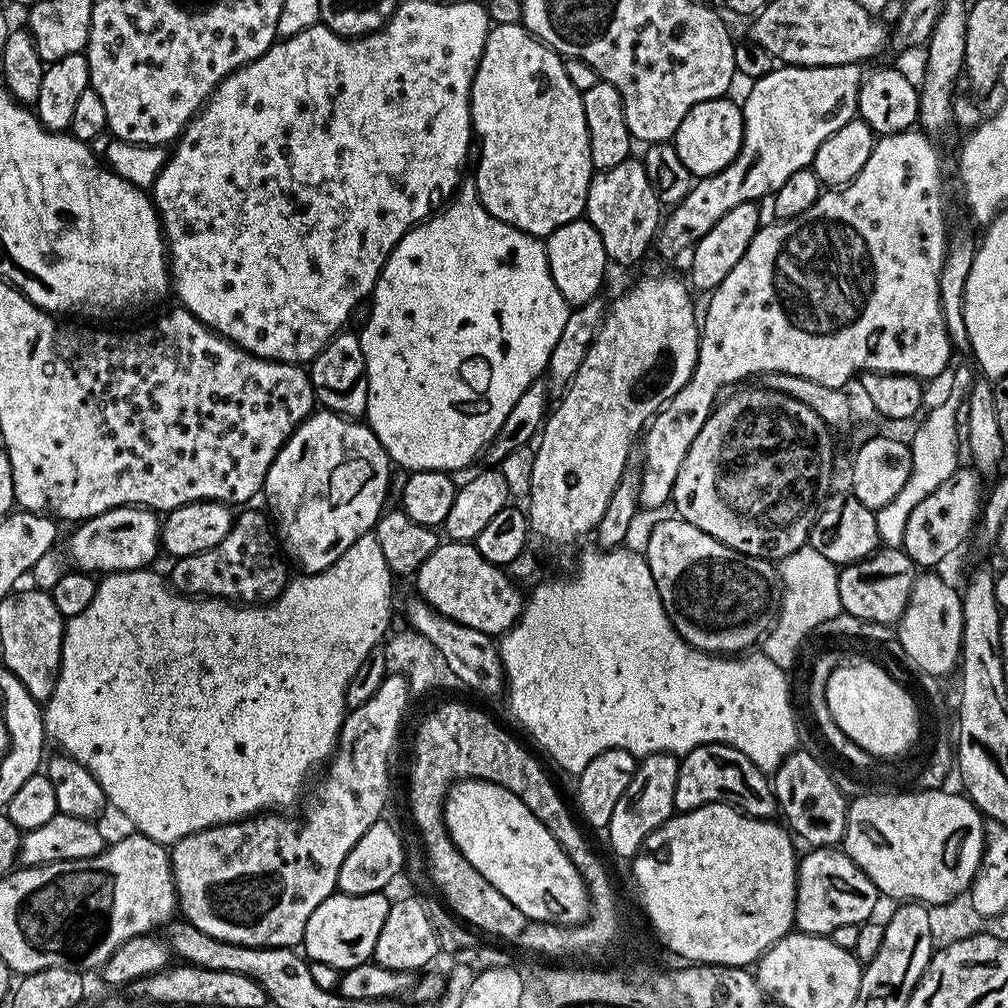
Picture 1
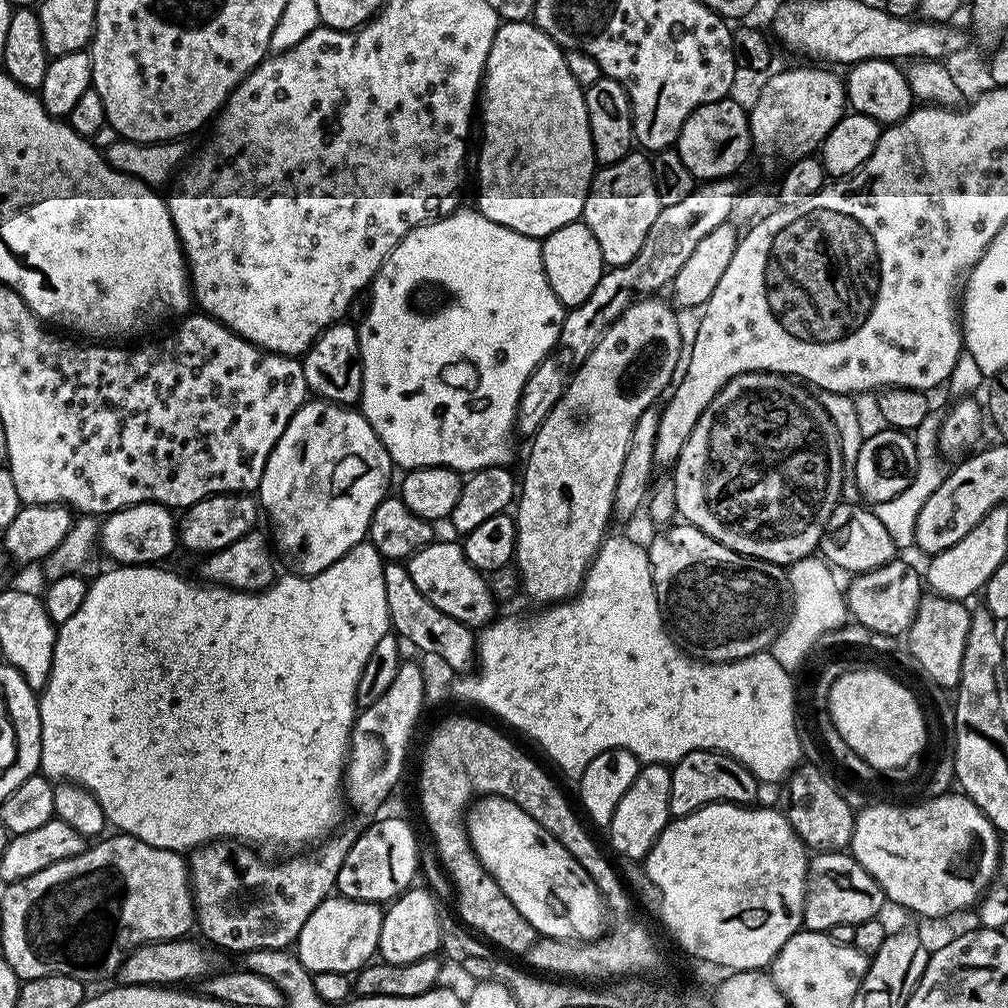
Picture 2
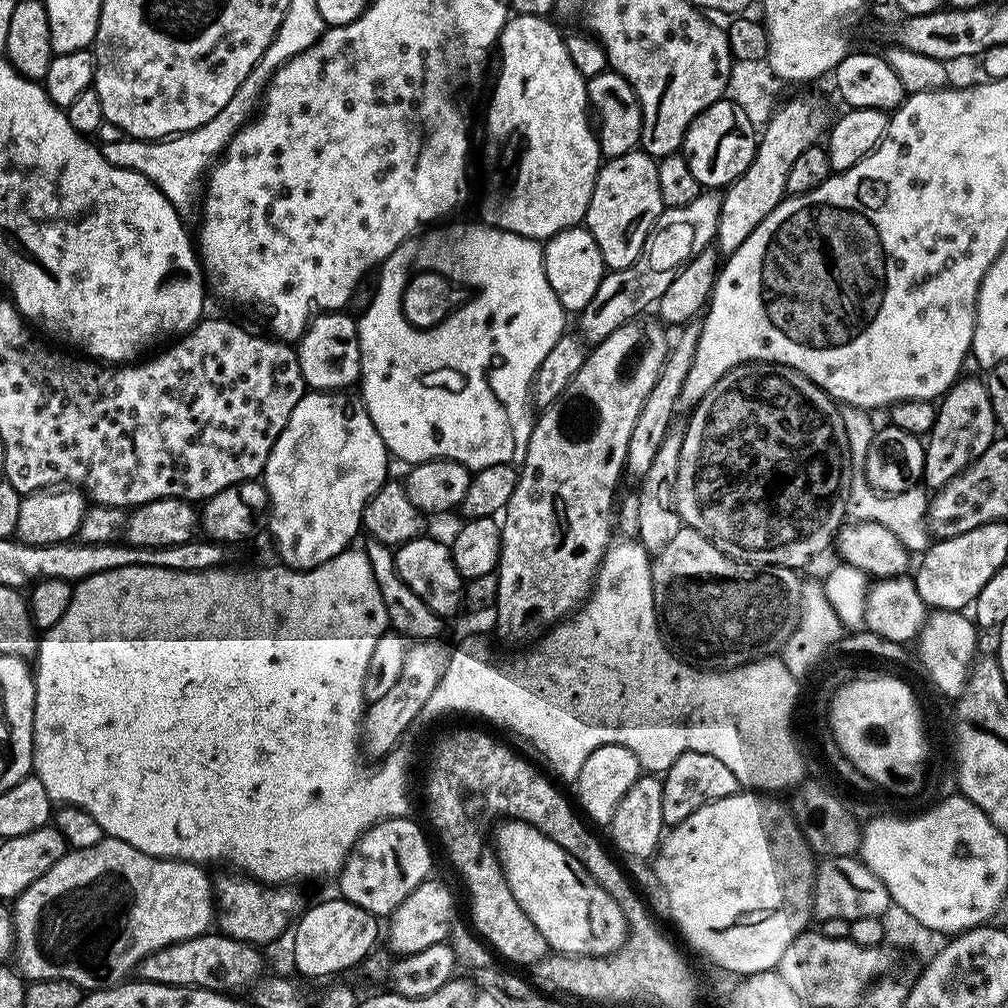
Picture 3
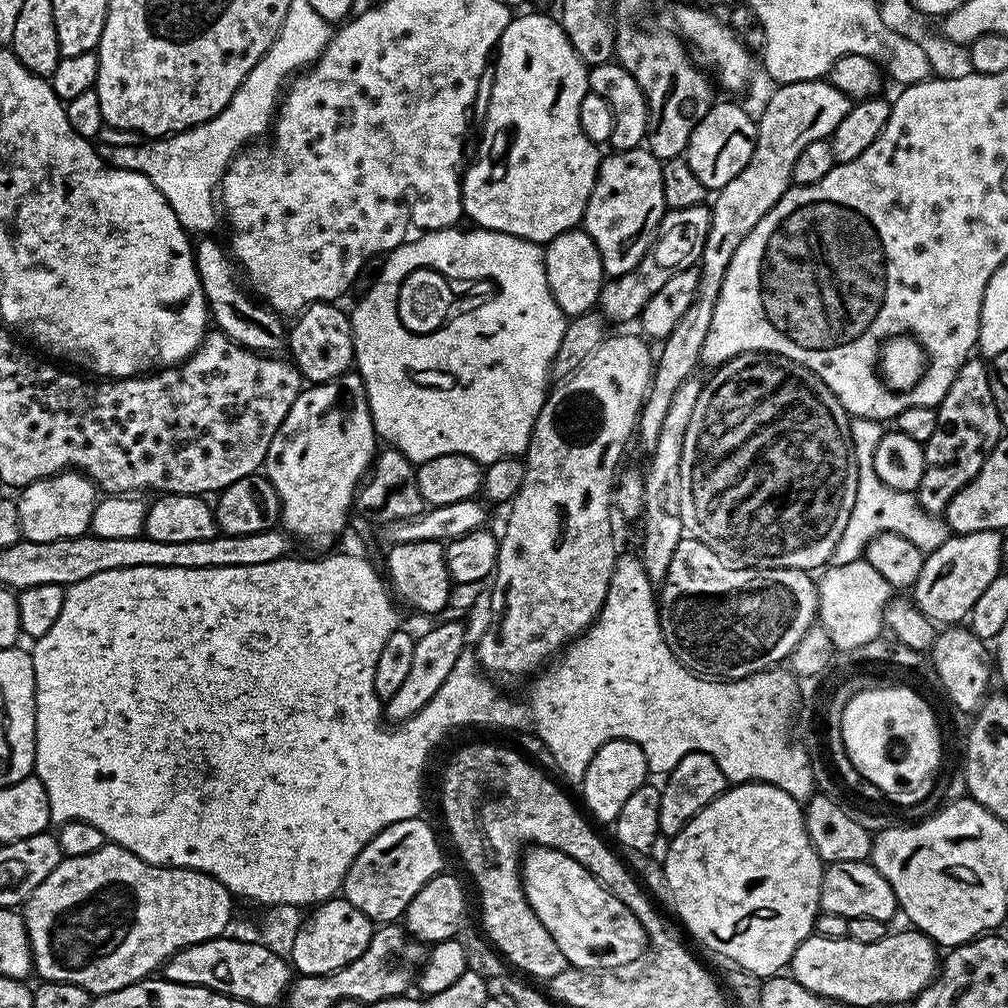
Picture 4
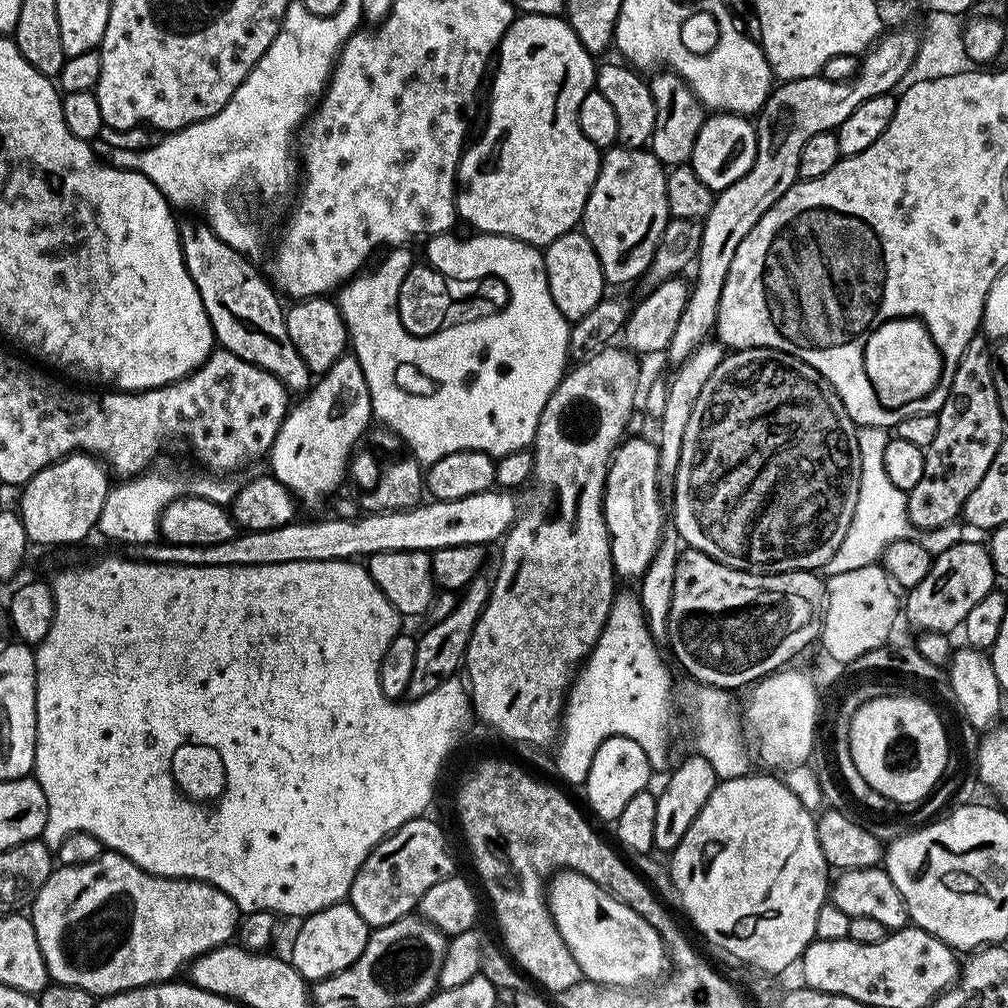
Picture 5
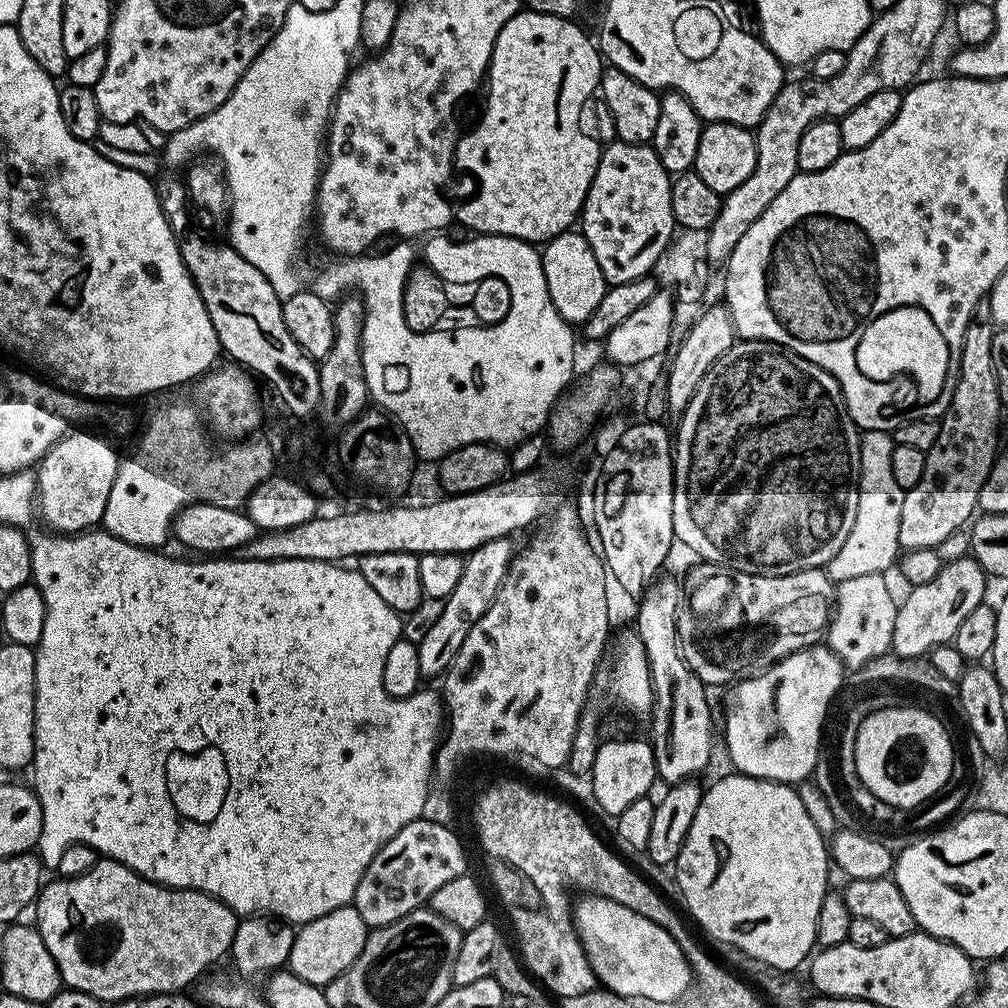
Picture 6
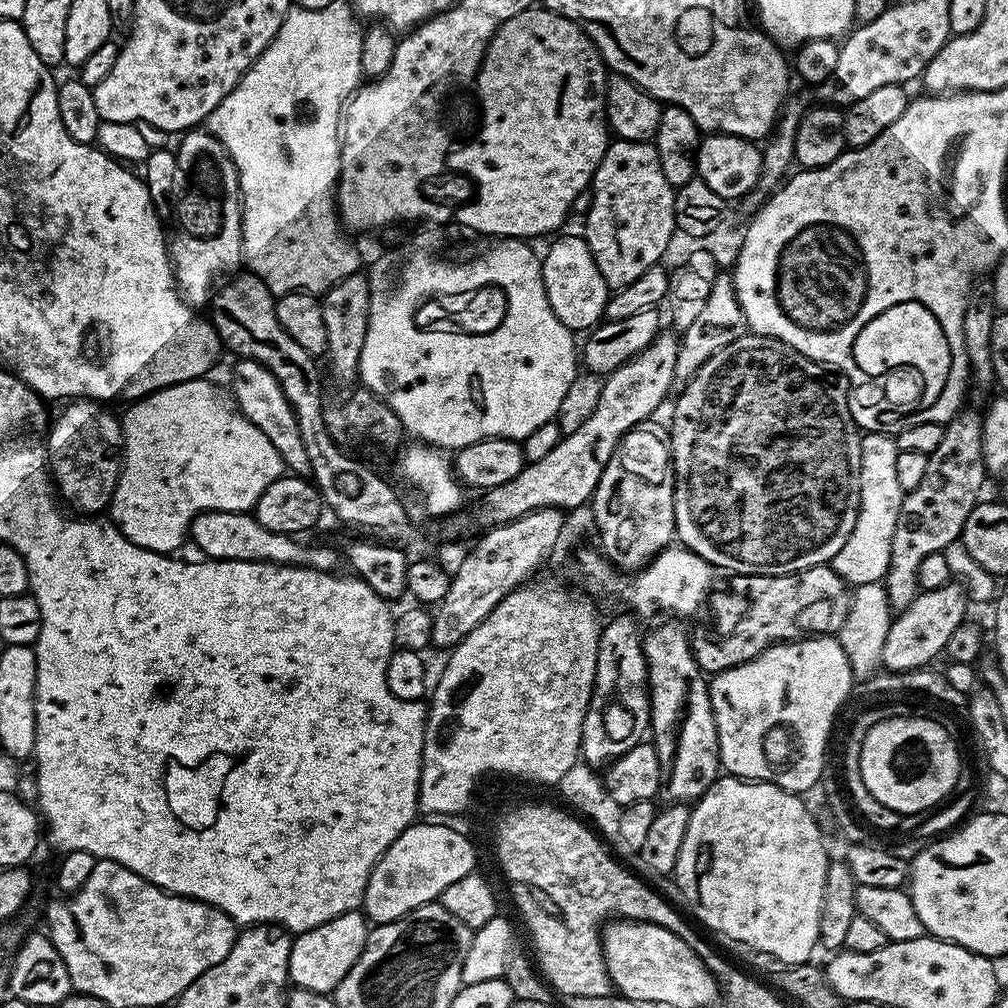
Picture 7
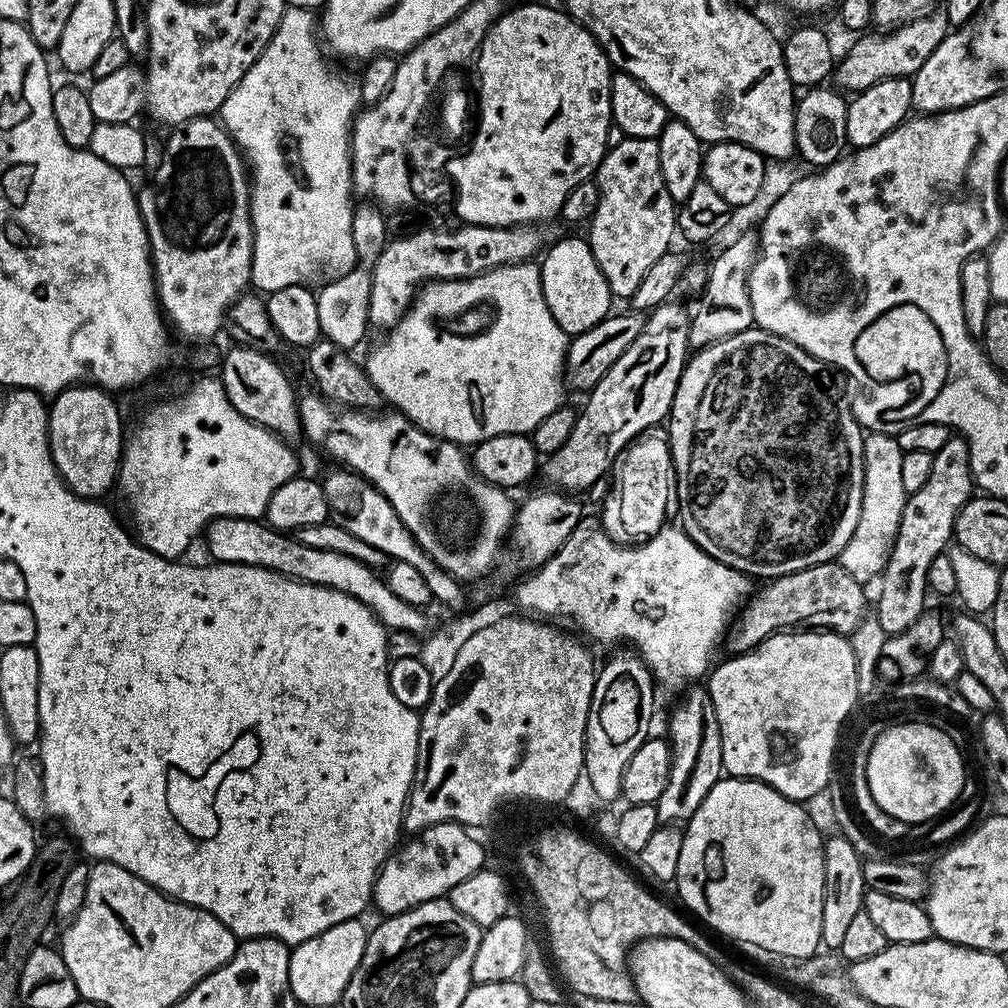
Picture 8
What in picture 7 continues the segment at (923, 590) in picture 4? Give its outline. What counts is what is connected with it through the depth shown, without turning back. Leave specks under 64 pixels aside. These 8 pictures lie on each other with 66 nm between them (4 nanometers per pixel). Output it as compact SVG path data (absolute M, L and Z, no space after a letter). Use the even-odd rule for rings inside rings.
M950 582L934 591L921 591L911 606L891 621L882 652L883 667L887 671L904 672L933 663L930 661L944 652L950 635L965 621L967 604L970 604L967 588L959 582Z

